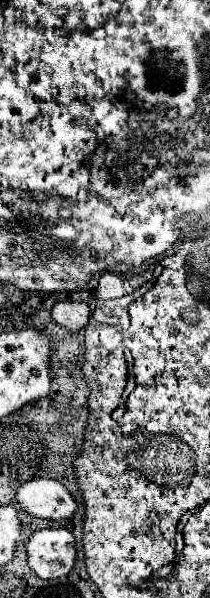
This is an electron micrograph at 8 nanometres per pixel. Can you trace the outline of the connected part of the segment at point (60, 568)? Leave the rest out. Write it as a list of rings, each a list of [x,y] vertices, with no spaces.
[[[39,529],[25,543],[27,565],[41,579],[67,575],[75,565],[75,537],[69,529]]]

